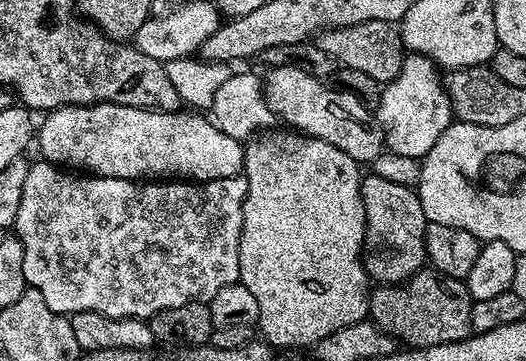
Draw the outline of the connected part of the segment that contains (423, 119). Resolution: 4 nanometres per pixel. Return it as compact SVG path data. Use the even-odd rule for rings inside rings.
M410 52L402 58L394 78L381 87L376 122L389 153L421 160L426 157L432 144L436 144L436 140L440 140L442 133L450 127L450 97L446 95L443 79L440 74L438 78L437 72L431 59Z

